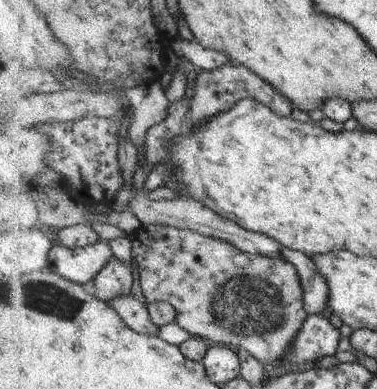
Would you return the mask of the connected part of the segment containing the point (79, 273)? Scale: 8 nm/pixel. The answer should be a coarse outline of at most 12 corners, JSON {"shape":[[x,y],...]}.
{"shape":[[106,240],[85,248],[56,241],[50,268],[73,282],[96,280],[114,256]]}

